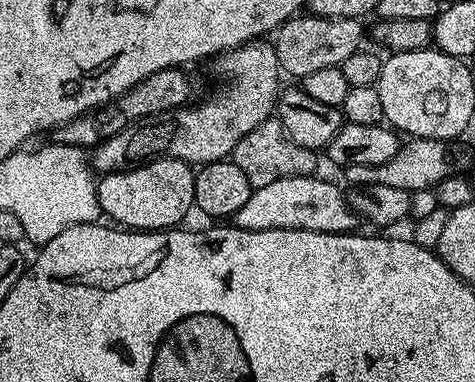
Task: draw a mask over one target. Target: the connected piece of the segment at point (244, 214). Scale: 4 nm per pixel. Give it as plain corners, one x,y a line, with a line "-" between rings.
320,175
287,177
253,189
249,201
235,213
234,225
246,231
271,229
301,229
319,233
354,233
362,225
362,218
352,209
348,193
332,181
323,181

